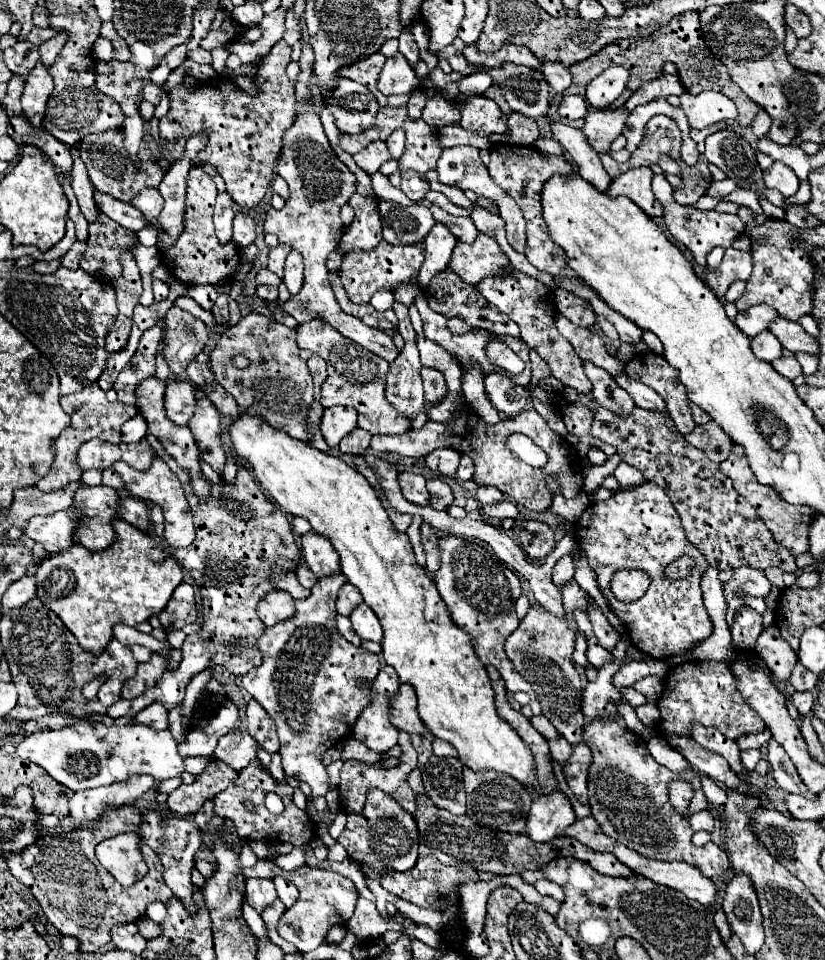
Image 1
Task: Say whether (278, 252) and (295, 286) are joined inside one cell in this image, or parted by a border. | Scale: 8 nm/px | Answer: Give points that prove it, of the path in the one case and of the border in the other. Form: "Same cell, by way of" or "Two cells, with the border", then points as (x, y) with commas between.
Two cells, with the border (282, 278), (284, 278), (285, 275), (284, 267), (286, 259), (293, 250)

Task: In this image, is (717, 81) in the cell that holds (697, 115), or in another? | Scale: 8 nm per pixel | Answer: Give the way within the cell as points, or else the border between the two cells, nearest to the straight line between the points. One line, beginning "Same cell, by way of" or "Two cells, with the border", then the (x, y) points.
Two cells, with the border (686, 92), (698, 94), (702, 91), (712, 90), (723, 93), (736, 104), (737, 117), (734, 121)

